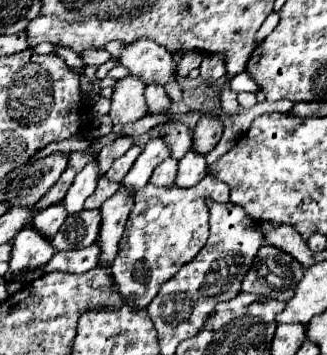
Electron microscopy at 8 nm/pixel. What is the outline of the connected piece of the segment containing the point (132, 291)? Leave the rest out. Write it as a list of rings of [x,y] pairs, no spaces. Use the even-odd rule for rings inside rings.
[[[204,176],[202,182],[186,190],[176,186],[156,188],[150,182],[138,190],[134,210],[130,212],[118,246],[118,256],[112,264],[114,280],[120,288],[120,294],[128,302],[138,302],[140,310],[146,308],[158,294],[160,286],[170,280],[170,276],[174,276],[182,264],[188,264],[200,252],[210,232],[208,200],[218,204],[228,202],[230,188],[226,188],[226,184],[214,176]]]

